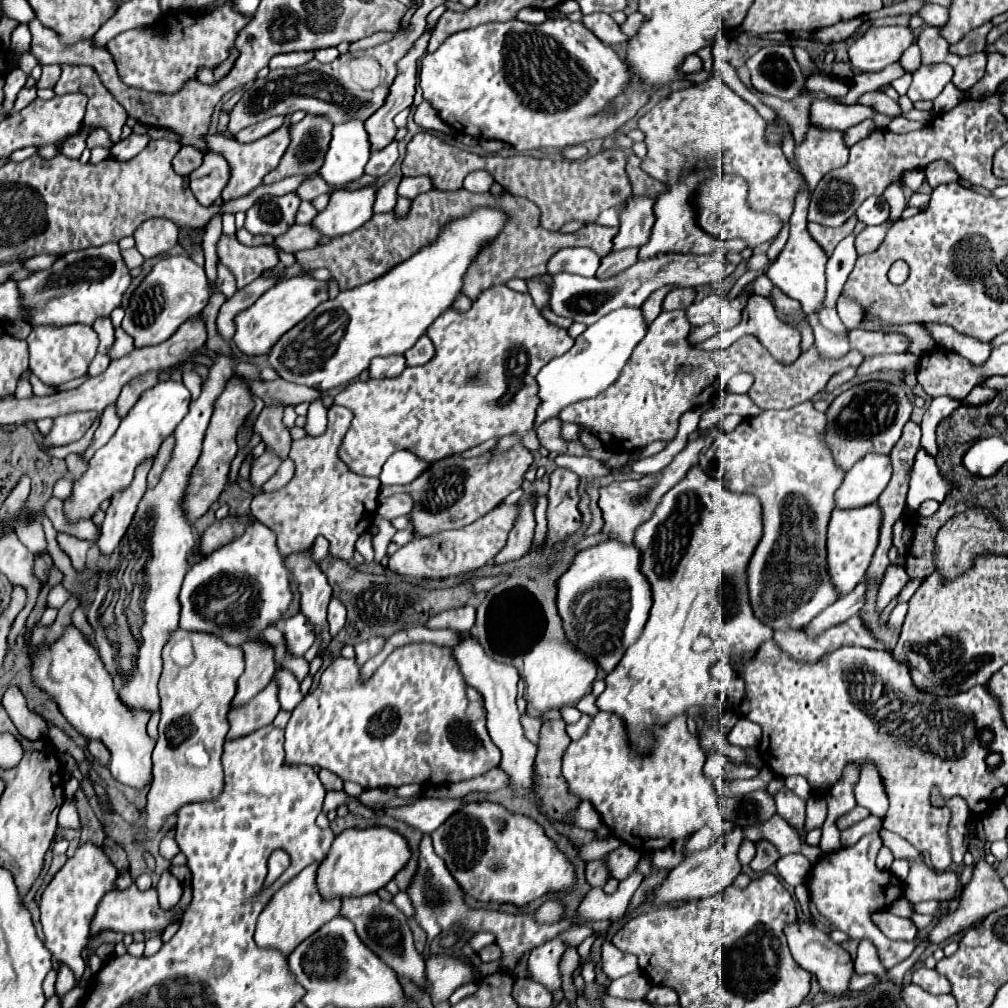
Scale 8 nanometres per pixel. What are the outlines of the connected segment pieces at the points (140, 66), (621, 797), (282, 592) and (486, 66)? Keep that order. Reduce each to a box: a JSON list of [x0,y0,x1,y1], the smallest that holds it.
[[107,2,249,92],[563,712,717,854],[179,522,293,646],[419,18,649,152]]

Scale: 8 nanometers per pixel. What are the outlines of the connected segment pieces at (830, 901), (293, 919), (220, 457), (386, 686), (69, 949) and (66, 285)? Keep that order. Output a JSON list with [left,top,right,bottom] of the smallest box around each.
[[805,834,915,970],[255,864,341,958],[183,378,253,524],[285,642,501,790],[39,842,119,978],[19,244,131,326]]

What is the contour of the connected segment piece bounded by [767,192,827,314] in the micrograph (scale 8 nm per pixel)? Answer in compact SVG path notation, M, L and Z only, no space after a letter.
M805 192L797 194L795 210L793 210L793 216L789 220L789 224L791 224L789 240L787 240L785 248L781 250L781 254L775 258L775 262L769 266L767 276L787 296L799 300L805 314L811 314L811 312L815 312L821 306L821 302L825 298L825 264L827 264L827 254L807 232L807 208L809 208L807 194Z

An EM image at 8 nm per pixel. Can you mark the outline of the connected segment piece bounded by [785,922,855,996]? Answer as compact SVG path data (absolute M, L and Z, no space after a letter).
M795 922L785 930L787 930L787 942L789 942L789 948L791 948L791 954L793 954L795 962L817 976L821 992L833 994L833 996L847 994L851 976L855 974L853 960L851 960L849 952L843 950L839 944L831 942L831 938L823 930L813 928L813 926L805 924L805 922Z

